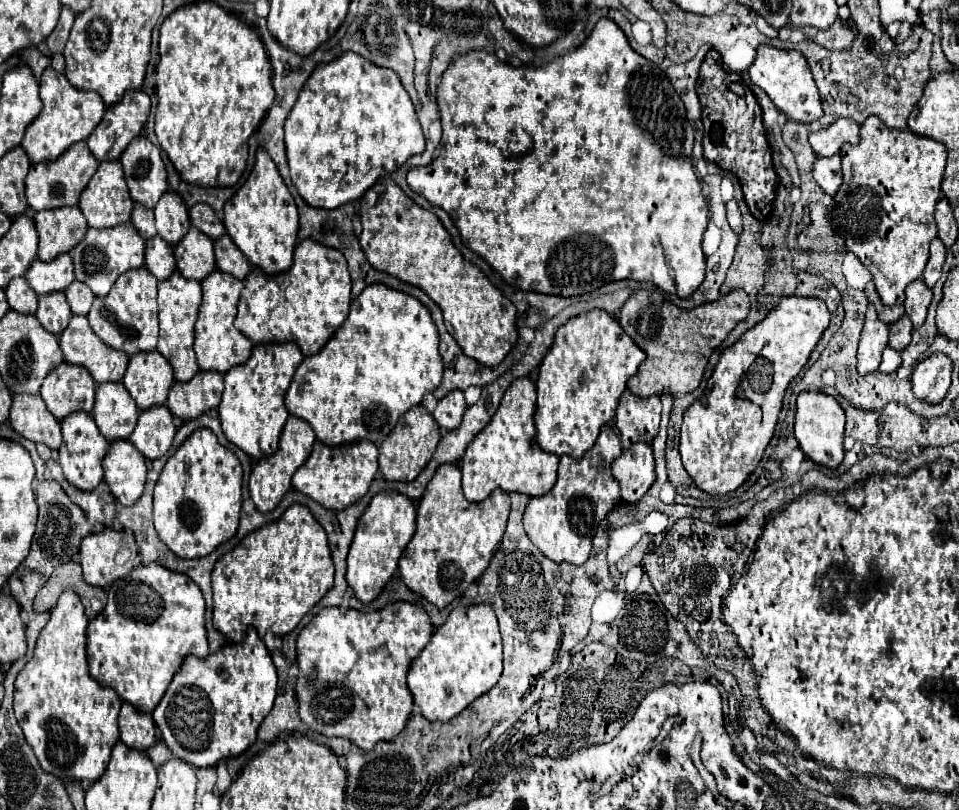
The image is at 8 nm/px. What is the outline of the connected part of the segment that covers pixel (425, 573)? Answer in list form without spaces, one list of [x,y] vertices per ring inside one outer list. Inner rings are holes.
[[[444,464],[428,482],[418,504],[416,534],[400,556],[402,582],[436,608],[446,608],[452,600],[476,582],[494,556],[510,514],[510,498],[502,490],[494,490],[484,502],[470,502],[460,490],[460,468]]]

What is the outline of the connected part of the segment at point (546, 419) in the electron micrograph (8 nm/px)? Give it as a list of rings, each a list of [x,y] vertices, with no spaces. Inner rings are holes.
[[[604,310],[580,314],[560,326],[536,382],[536,430],[542,450],[580,460],[594,446],[600,428],[614,418],[626,382],[638,372],[642,360],[644,352]]]

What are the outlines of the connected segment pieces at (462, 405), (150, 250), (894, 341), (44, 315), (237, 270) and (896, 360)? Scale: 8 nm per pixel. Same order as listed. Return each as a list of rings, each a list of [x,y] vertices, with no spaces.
[[[454,390],[446,398],[438,400],[432,416],[442,430],[454,430],[460,426],[462,414],[466,412],[466,408],[468,408],[468,404],[464,400],[464,394],[460,390]]]
[[[160,236],[150,238],[146,242],[146,268],[158,278],[170,278],[176,272],[174,266],[174,252],[172,246],[168,246],[166,242],[162,242]]]
[[[906,314],[898,322],[890,324],[890,346],[894,350],[900,352],[904,346],[908,346],[910,336],[912,336],[912,322],[910,318],[906,318]]]
[[[48,294],[46,298],[40,296],[36,318],[48,332],[58,336],[68,326],[70,318],[72,318],[66,296],[64,294]]]
[[[228,234],[214,240],[214,252],[216,252],[216,270],[232,274],[238,280],[244,280],[248,276],[250,262],[234,246],[234,242],[232,242],[232,238]]]
[[[890,346],[884,350],[884,356],[882,356],[882,364],[880,364],[880,372],[896,372],[900,366],[900,354],[894,352]]]

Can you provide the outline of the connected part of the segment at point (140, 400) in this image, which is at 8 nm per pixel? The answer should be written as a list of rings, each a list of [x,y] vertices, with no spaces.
[[[138,352],[130,358],[122,384],[140,410],[160,406],[166,402],[168,390],[174,384],[172,366],[160,352]]]

